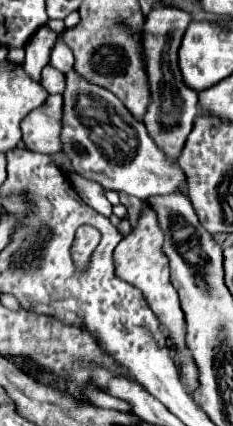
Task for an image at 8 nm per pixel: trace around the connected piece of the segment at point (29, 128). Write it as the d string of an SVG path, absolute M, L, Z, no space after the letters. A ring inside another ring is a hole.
M48 95L46 103L28 113L22 123L22 141L26 149L36 153L58 153L60 151L60 115L62 95Z

